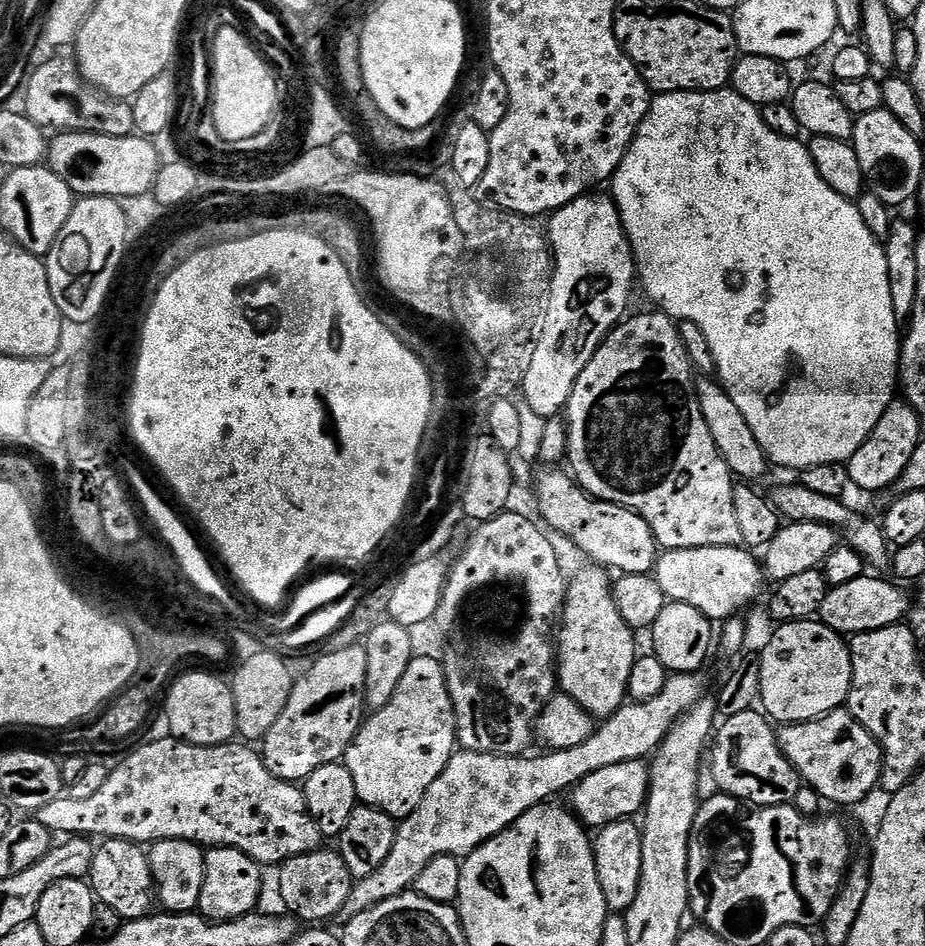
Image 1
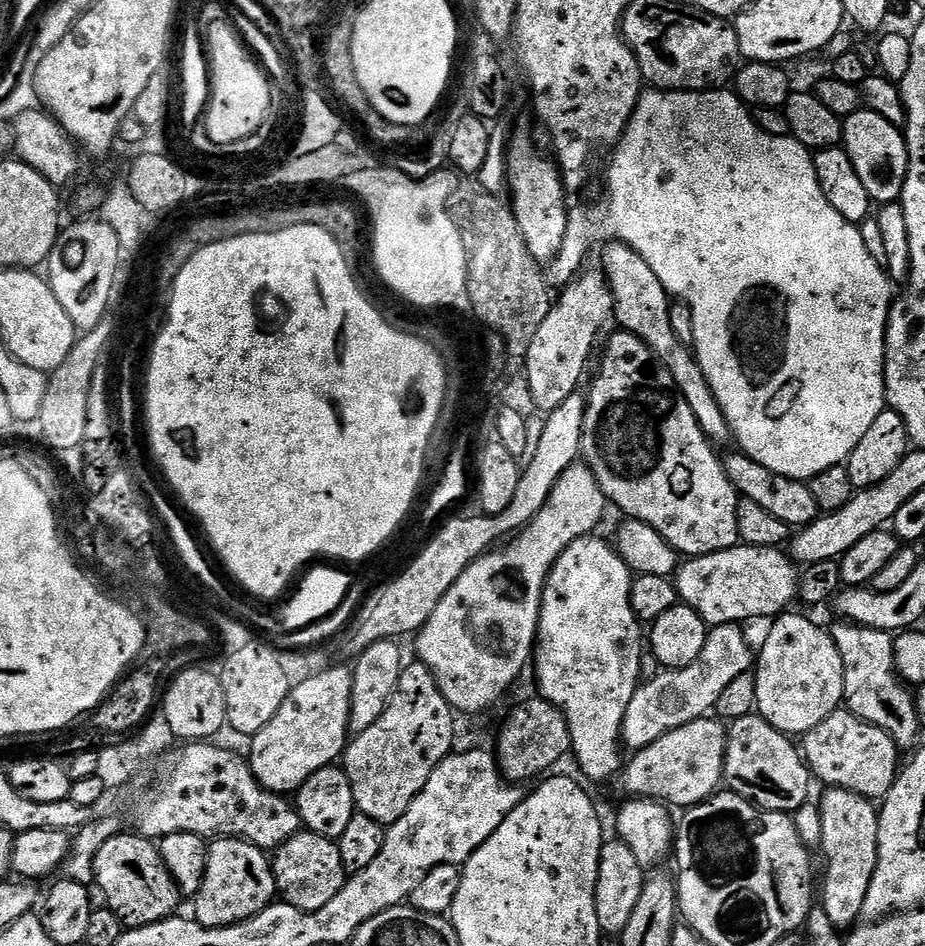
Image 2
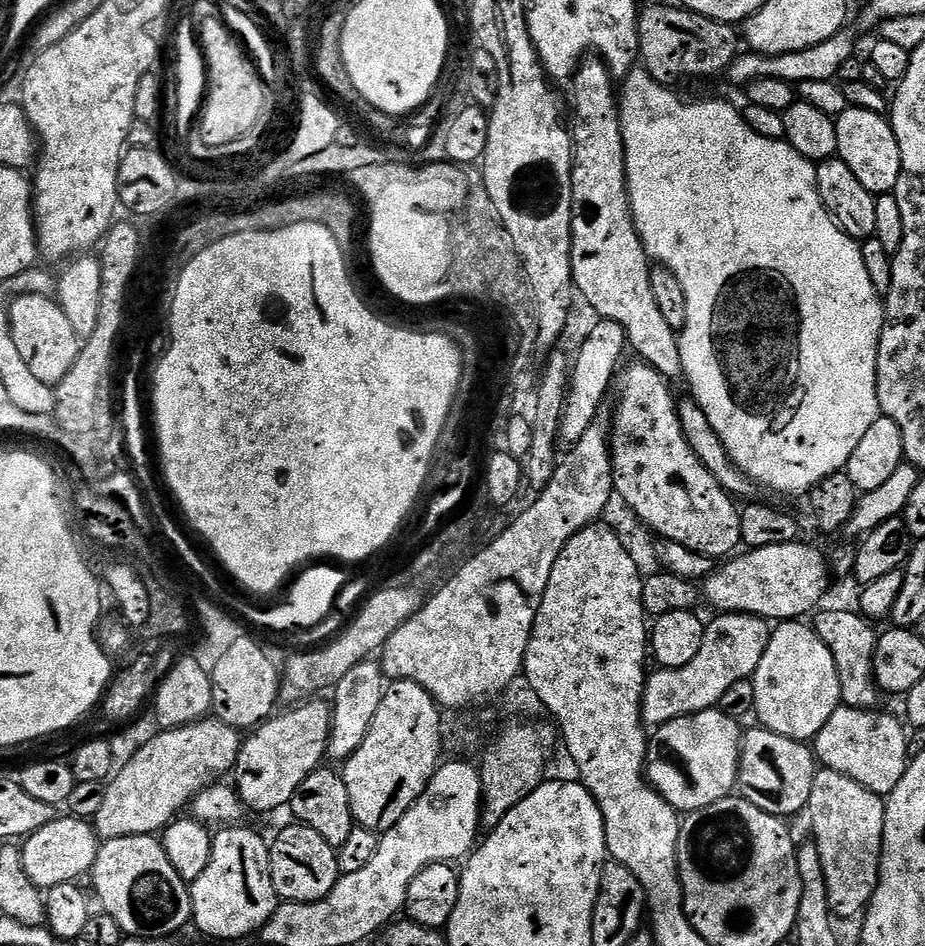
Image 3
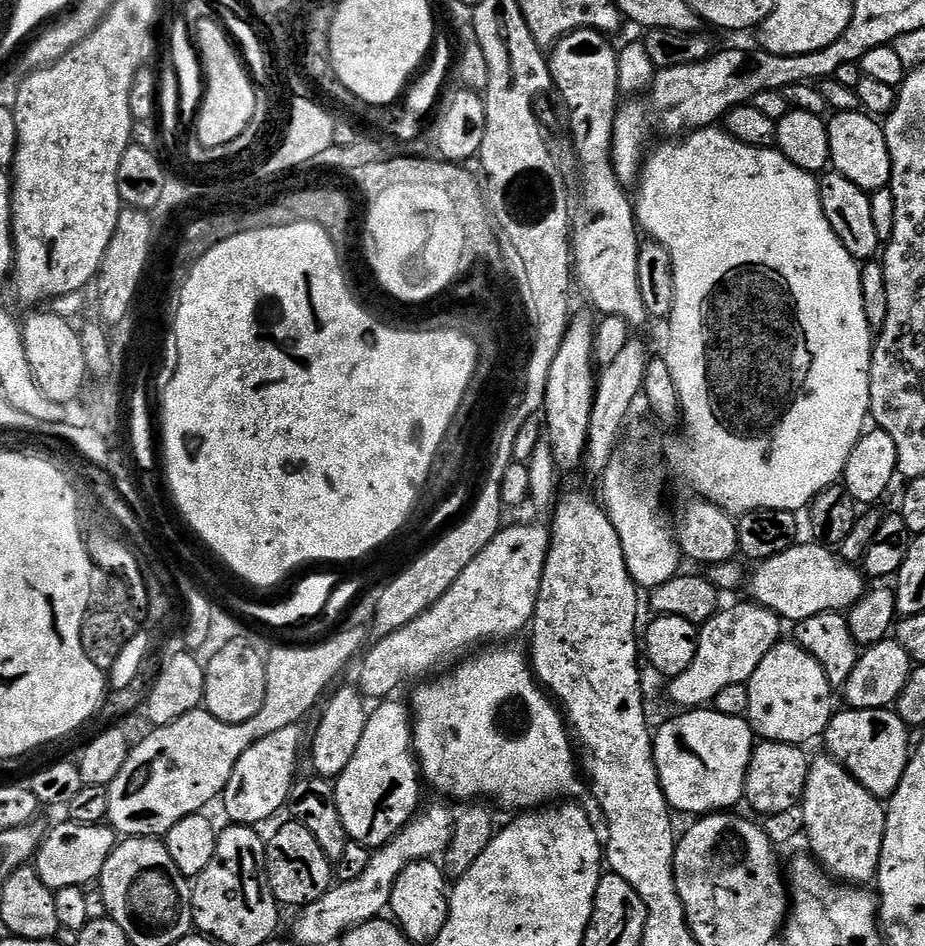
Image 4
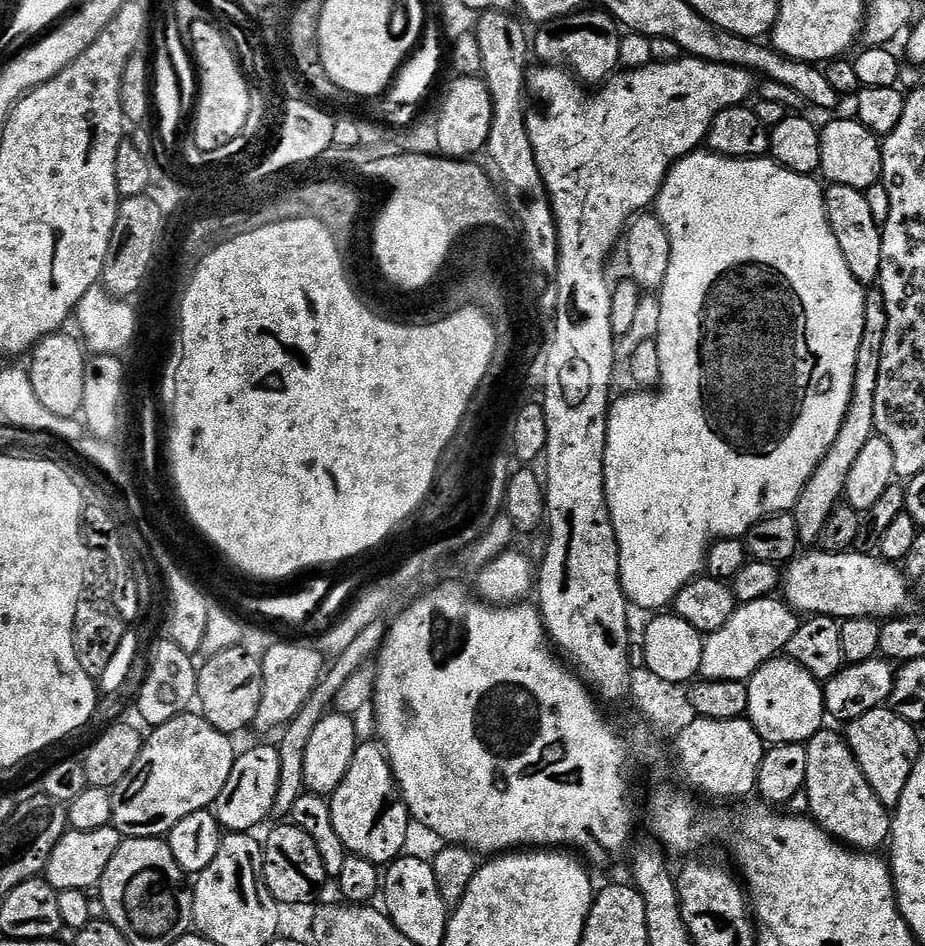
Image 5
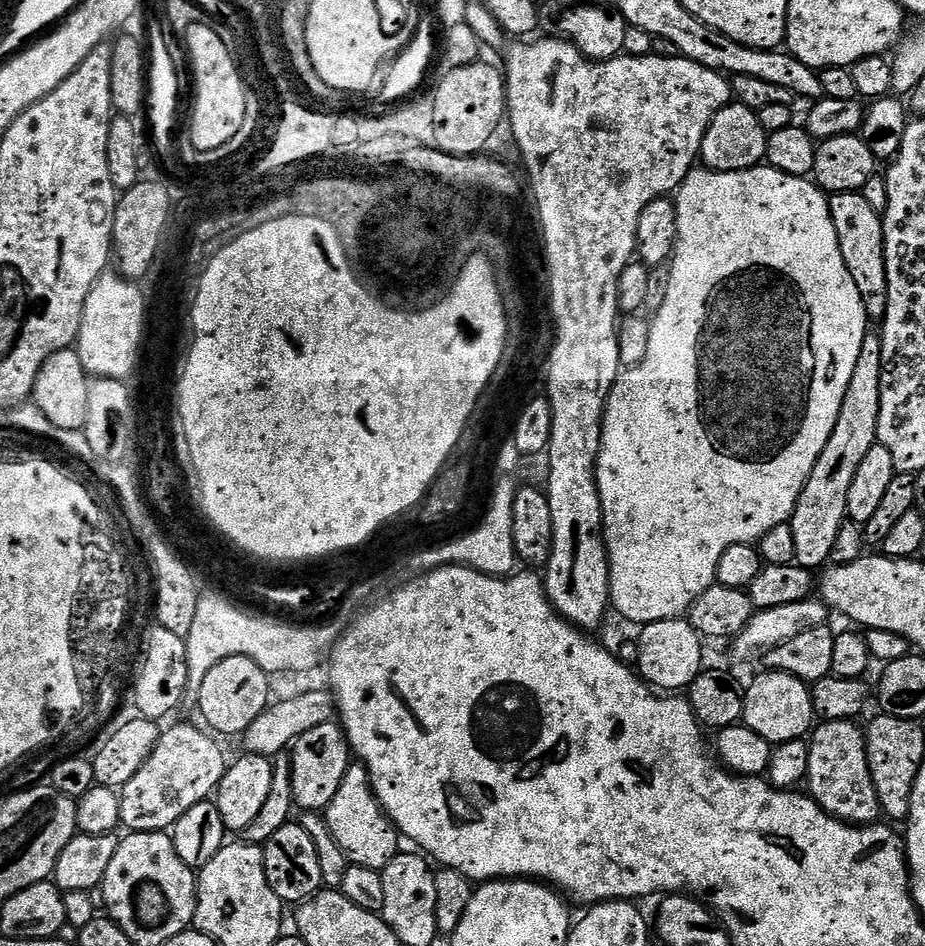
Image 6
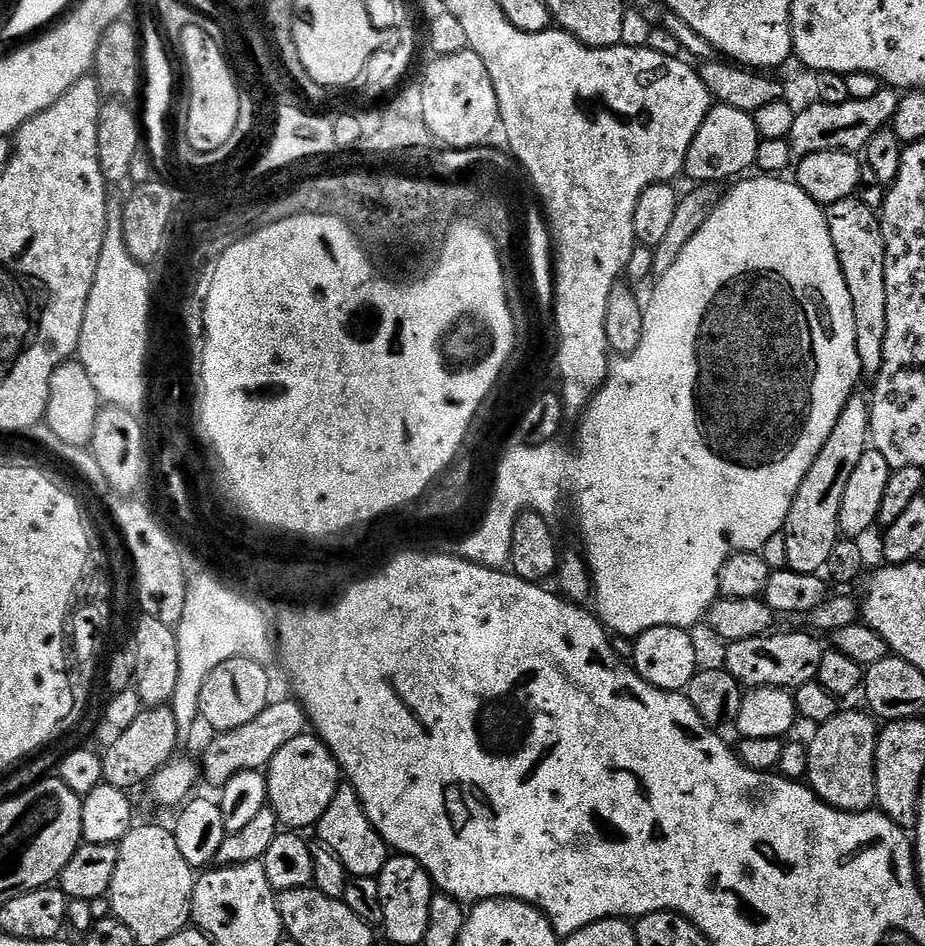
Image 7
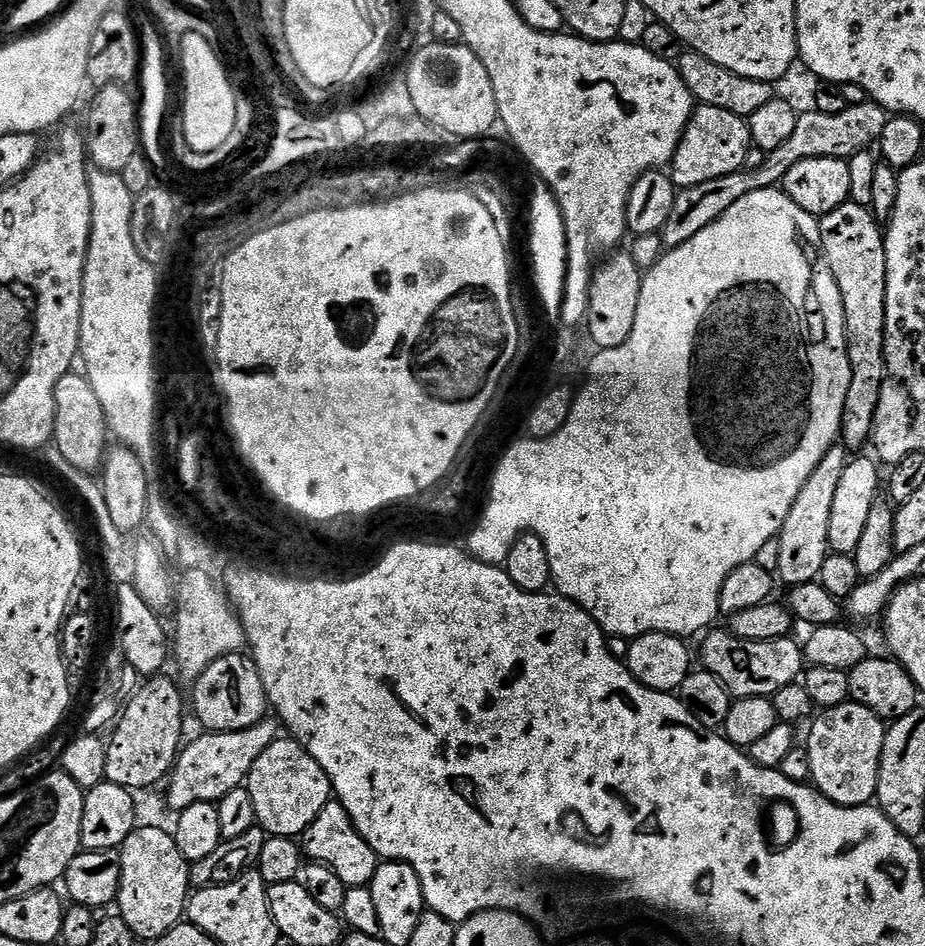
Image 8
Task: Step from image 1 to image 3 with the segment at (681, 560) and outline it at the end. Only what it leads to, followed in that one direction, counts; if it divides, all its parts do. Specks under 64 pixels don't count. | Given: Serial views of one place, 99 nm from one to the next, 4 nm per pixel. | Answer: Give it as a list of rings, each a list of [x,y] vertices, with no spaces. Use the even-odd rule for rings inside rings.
[[[793,542],[741,551],[717,567],[702,581],[702,596],[717,613],[745,612],[769,622],[800,620],[817,607],[830,581],[830,569],[822,551]]]

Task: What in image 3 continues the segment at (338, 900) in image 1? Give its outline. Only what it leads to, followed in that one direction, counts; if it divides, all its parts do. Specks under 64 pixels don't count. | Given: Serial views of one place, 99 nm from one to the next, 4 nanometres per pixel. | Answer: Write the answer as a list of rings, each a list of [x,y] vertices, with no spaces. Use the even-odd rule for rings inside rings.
[[[292,822],[289,828],[284,828],[277,834],[276,841],[271,841],[270,874],[277,897],[290,904],[319,902],[326,898],[326,894],[330,894],[330,890],[334,890],[341,877],[336,849],[315,830],[310,830],[299,822]]]

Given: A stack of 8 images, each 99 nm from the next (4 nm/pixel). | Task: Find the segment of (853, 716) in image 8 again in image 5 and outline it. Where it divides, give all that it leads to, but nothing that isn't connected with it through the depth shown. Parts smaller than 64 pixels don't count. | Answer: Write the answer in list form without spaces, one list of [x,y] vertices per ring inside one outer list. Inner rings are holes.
[[[821,730],[809,738],[806,745],[806,782],[811,819],[833,840],[861,852],[875,853],[889,843],[892,816],[866,782],[866,774],[858,766],[847,739],[836,732]]]

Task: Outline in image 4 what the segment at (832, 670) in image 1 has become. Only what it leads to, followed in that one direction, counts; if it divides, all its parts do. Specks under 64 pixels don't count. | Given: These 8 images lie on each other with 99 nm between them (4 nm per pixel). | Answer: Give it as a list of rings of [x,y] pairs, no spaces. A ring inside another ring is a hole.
[[[795,642],[776,644],[758,662],[758,670],[746,681],[750,706],[746,717],[753,733],[761,741],[773,740],[783,744],[807,745],[807,740],[823,737],[834,715],[834,689],[822,666],[809,652]]]

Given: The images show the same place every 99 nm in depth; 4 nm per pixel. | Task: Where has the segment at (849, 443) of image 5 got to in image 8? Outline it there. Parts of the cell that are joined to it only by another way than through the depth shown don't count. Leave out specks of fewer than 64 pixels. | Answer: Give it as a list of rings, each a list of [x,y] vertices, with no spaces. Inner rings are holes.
[[[834,446],[818,462],[814,474],[806,478],[806,486],[798,490],[798,498],[794,498],[794,506],[790,506],[790,514],[786,514],[786,522],[780,527],[780,545],[776,572],[788,583],[811,584],[822,570],[822,562],[830,554],[828,539],[830,538],[830,509],[834,507],[834,493],[838,491],[838,482],[842,482],[842,474],[850,459],[847,447]]]

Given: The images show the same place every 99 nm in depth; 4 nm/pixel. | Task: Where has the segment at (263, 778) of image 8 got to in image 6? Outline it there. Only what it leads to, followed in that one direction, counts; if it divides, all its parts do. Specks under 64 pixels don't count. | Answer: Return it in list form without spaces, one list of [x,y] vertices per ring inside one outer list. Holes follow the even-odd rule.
[[[339,723],[323,724],[314,730],[306,730],[292,745],[292,802],[304,812],[323,813],[324,809],[338,794],[342,778],[350,763],[350,749]]]

